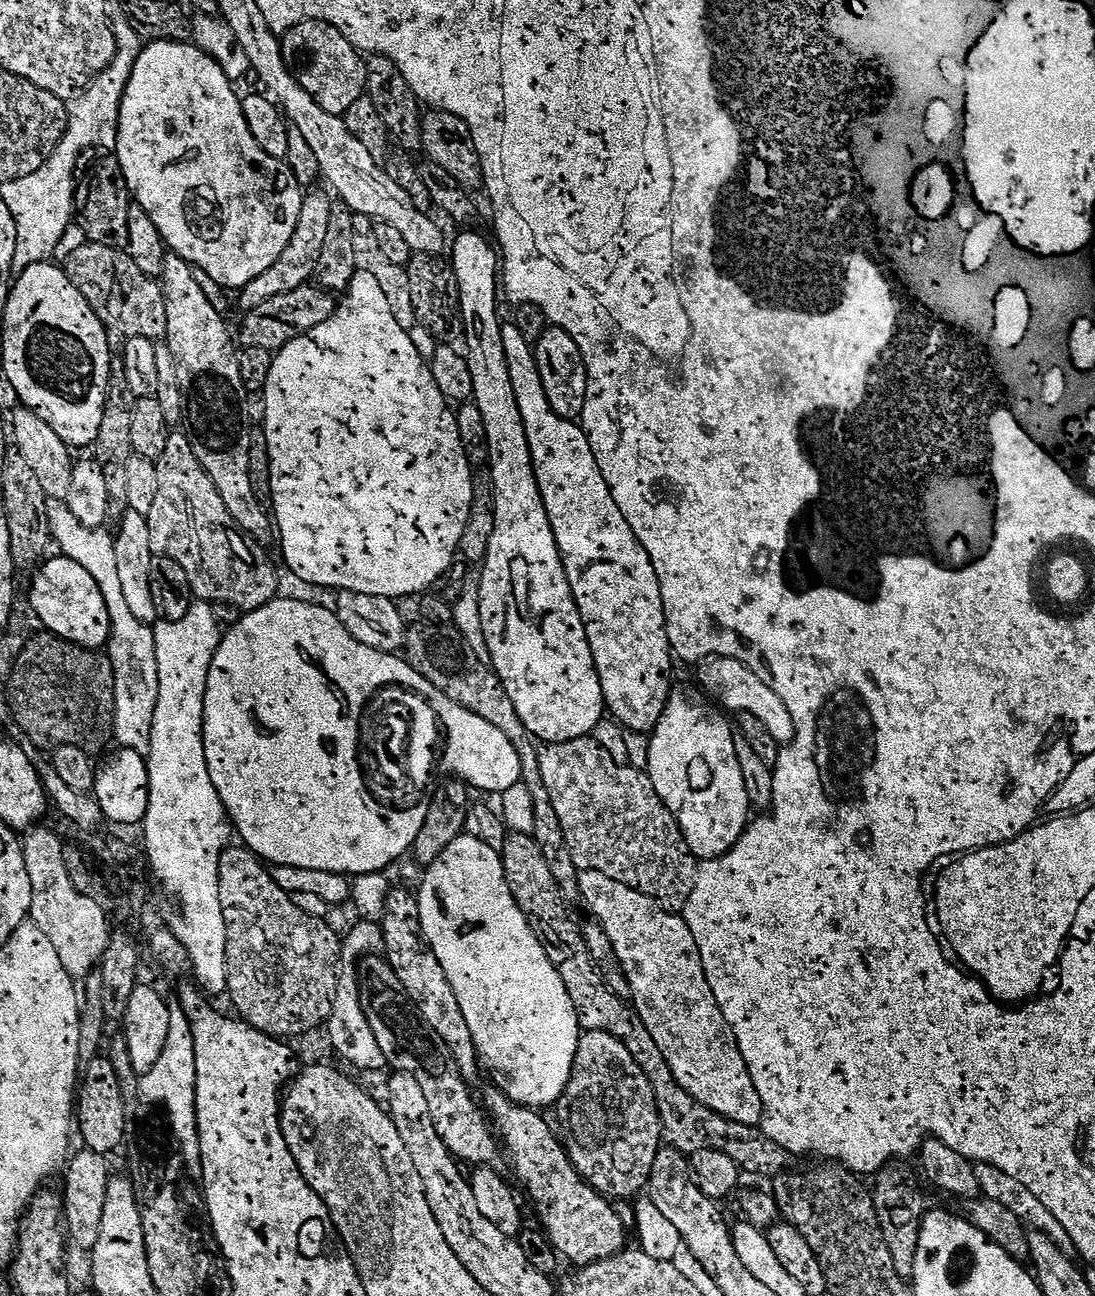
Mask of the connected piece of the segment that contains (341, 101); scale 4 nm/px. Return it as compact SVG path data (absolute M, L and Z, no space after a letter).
M303 20L283 33L280 49L292 77L326 110L326 114L343 117L354 102L365 95L368 66L365 57L334 26L321 20Z

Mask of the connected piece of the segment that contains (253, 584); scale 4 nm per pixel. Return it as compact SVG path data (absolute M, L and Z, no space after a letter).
M176 430L169 435L162 454L155 457L154 463L158 490L146 514L153 553L156 556L168 556L178 566L182 566L192 587L192 595L197 601L211 602L216 606L233 604L234 607L240 608L239 610L251 610L261 608L268 601L277 599L276 572L272 569L271 562L264 557L267 555L253 547L244 533L232 523L226 506L222 506L222 498L218 490L213 488L212 479L194 458L188 437L184 435L183 431Z

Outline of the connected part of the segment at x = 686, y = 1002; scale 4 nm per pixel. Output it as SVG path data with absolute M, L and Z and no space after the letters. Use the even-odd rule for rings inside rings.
M580 872L580 896L591 915L600 923L606 932L606 938L614 948L616 963L620 965L623 983L628 983L632 991L631 1007L646 1030L660 1047L660 1053L667 1060L672 1077L684 1087L702 1106L714 1110L728 1120L742 1122L753 1126L759 1125L764 1116L764 1104L760 1101L758 1090L748 1073L746 1062L738 1050L735 1040L730 1038L730 1029L724 1023L724 1016L716 1005L710 986L704 977L704 969L700 966L700 955L688 929L683 915L663 912L661 905L651 896L642 894L622 882L614 882L614 878L606 878L606 874L597 872ZM664 996L672 996L672 1004L664 1000Z

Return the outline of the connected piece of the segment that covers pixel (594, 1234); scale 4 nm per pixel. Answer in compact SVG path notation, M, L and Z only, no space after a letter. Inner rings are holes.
M511 1102L504 1105L496 1112L494 1118L495 1131L504 1135L504 1144L508 1147L508 1156L512 1159L512 1168L520 1179L522 1187L528 1191L536 1212L540 1215L539 1227L547 1236L558 1254L566 1261L578 1262L583 1266L591 1264L602 1257L615 1256L626 1247L626 1226L621 1216L605 1201L601 1193L597 1192L590 1184L585 1184L582 1177L576 1173L576 1167L568 1160L568 1152L565 1150L557 1129L552 1128L540 1117L537 1109L527 1106L517 1106Z

